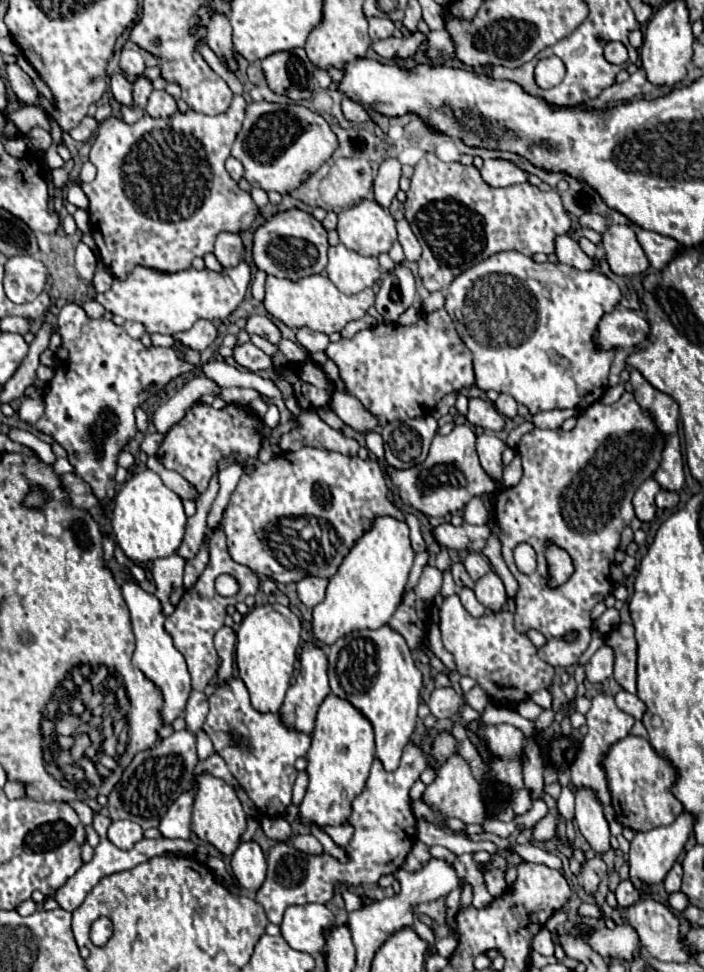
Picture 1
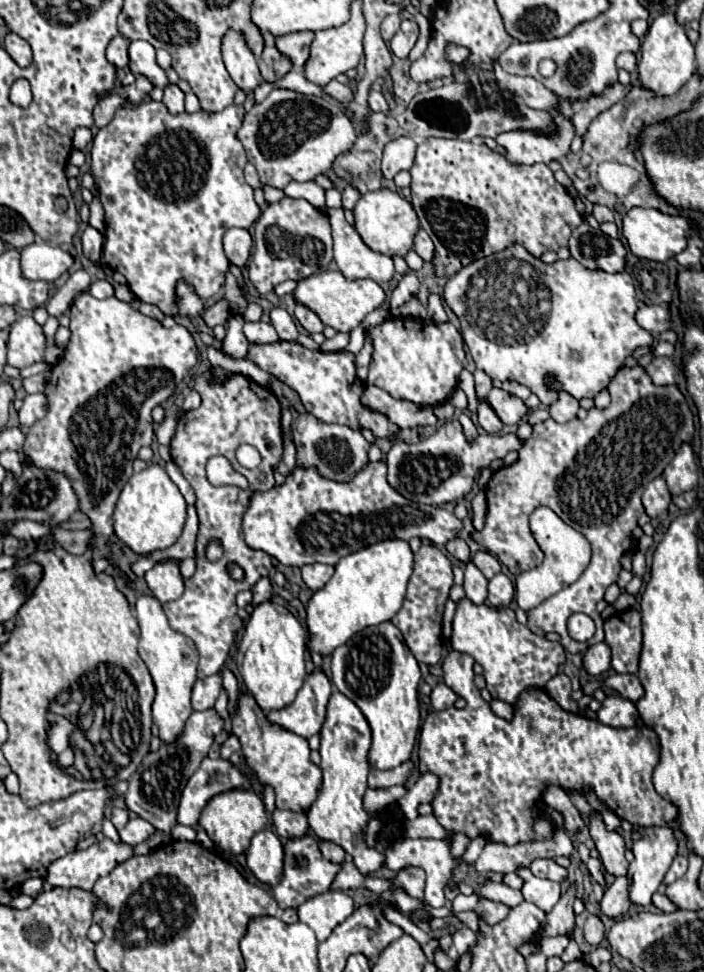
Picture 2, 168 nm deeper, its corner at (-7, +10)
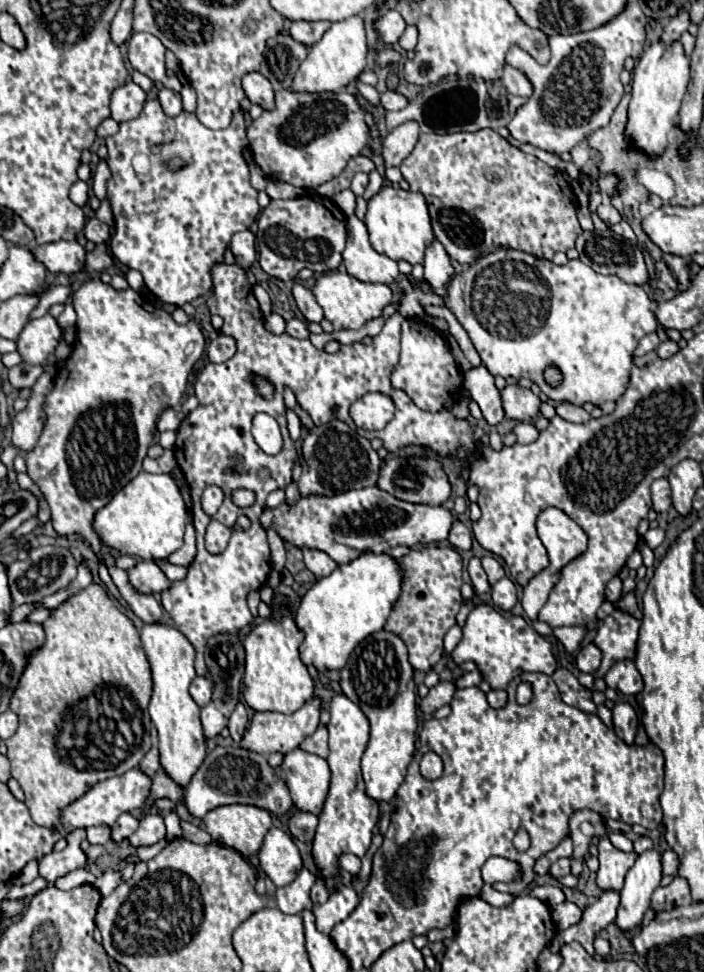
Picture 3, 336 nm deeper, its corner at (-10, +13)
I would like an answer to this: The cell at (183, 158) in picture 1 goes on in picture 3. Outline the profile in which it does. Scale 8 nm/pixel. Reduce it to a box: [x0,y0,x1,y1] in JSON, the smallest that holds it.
[106,100,260,306]

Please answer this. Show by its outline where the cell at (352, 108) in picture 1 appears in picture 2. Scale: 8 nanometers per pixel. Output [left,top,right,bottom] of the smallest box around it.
[369,89,389,113]

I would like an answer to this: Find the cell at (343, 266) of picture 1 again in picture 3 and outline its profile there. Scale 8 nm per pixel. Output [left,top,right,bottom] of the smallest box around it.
[344,216,400,284]

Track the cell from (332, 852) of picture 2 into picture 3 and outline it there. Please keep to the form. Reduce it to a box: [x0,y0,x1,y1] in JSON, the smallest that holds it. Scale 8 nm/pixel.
[340,854,360,874]

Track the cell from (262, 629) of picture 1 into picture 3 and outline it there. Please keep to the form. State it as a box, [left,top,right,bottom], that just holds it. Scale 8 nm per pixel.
[244,618,314,714]

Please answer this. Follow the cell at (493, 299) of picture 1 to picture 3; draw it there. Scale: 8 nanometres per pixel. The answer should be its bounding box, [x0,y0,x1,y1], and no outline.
[446,248,658,406]

